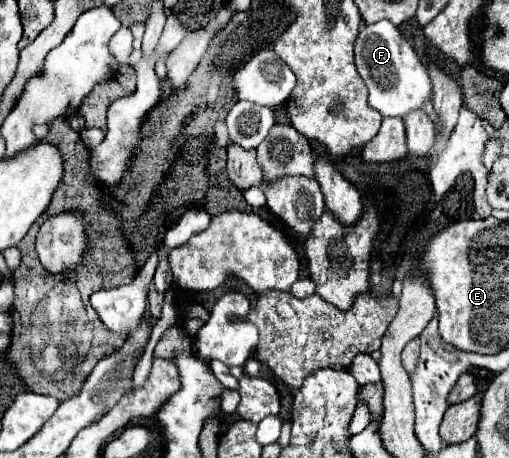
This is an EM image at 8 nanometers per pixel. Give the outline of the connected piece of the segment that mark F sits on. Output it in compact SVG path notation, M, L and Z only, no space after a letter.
M380 20L376 24L364 24L356 38L354 54L358 74L368 86L368 106L384 118L406 118L412 110L422 110L428 98L432 98L434 90L426 66L392 22Z

